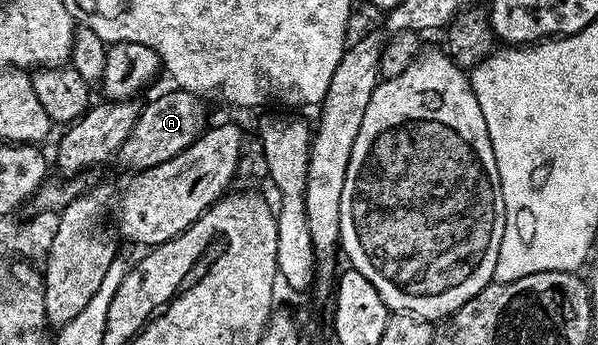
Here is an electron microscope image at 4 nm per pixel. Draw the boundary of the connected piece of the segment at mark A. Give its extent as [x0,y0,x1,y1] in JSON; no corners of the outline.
[118,90,205,173]

